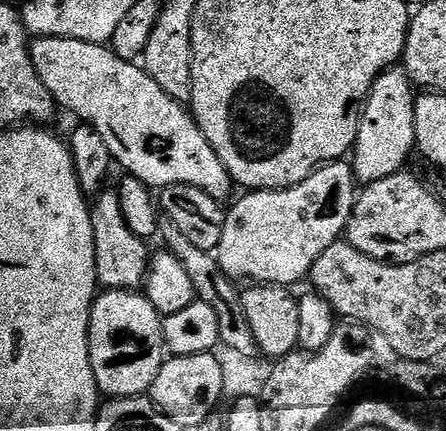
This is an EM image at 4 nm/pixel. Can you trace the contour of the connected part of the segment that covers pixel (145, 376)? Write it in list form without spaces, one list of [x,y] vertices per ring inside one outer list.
[[[132,289],[98,292],[89,316],[89,354],[95,383],[106,398],[148,394],[149,388],[155,383],[155,375],[159,375],[167,359],[167,350],[163,318],[146,299],[144,292]]]

